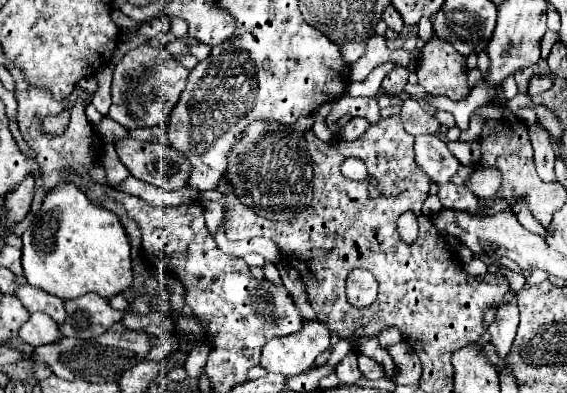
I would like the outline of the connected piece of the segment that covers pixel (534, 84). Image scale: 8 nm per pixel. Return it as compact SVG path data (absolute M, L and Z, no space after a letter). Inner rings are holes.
M533 75L529 79L529 85L527 85L527 93L529 95L539 95L543 91L547 91L551 87L551 77L549 75Z

